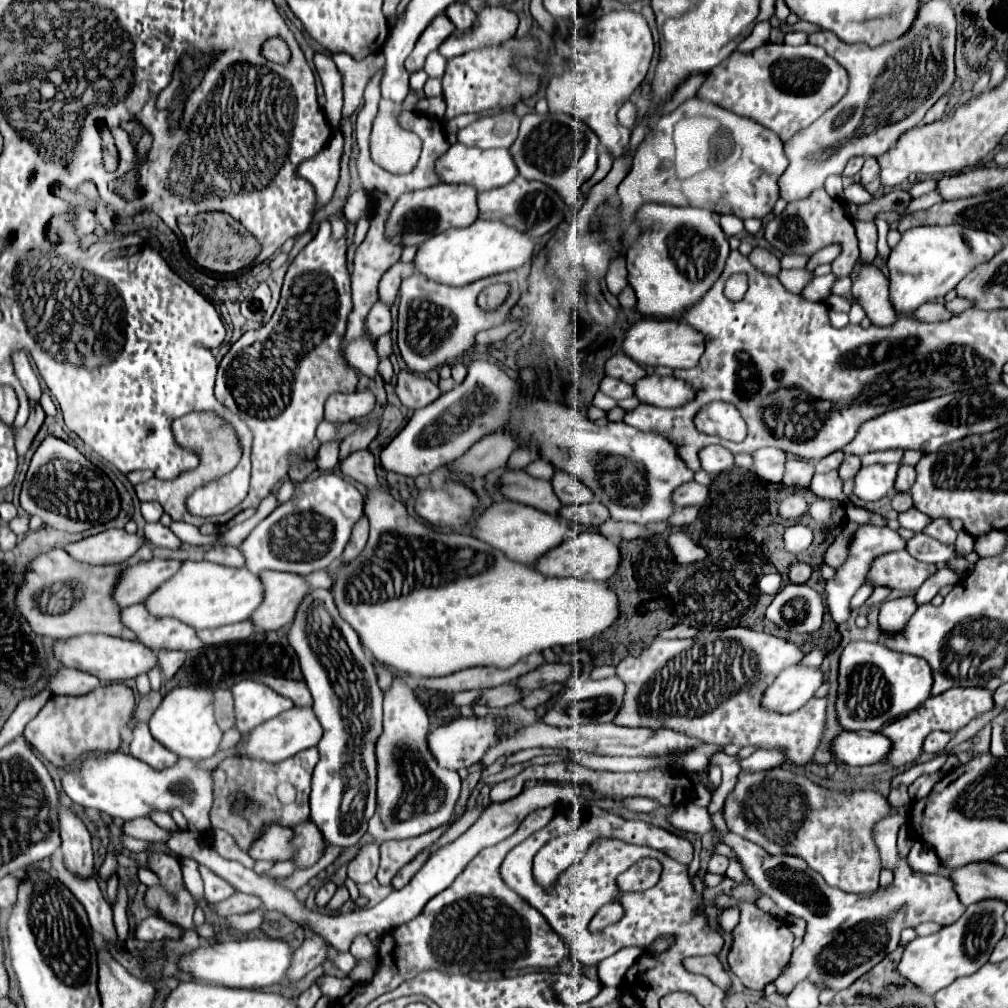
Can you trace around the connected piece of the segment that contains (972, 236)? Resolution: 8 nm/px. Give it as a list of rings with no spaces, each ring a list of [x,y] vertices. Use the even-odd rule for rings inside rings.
[[[916,226],[902,234],[902,240],[888,256],[890,270],[890,298],[898,314],[910,314],[926,302],[934,302],[952,292],[958,282],[978,264],[992,260],[1004,242],[986,230],[972,230],[964,226]]]

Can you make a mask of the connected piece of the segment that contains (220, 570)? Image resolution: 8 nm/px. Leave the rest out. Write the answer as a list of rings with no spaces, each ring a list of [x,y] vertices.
[[[184,560],[180,570],[168,578],[160,590],[154,590],[148,596],[148,602],[142,604],[148,606],[148,612],[156,614],[158,618],[176,618],[188,626],[194,626],[194,630],[204,630],[248,620],[252,610],[260,606],[262,596],[264,588],[260,578],[248,568],[228,568],[206,560]]]

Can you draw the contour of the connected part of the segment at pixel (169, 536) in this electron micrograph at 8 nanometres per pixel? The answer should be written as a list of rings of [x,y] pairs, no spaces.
[[[160,522],[146,524],[144,534],[146,534],[146,540],[152,542],[154,546],[164,546],[164,548],[170,548],[170,550],[180,550],[180,546],[182,546],[180,538],[176,538],[174,532],[170,528],[162,526]]]

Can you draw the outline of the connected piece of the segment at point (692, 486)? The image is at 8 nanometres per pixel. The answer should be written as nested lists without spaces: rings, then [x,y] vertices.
[[[686,482],[682,486],[678,486],[676,492],[672,492],[672,504],[676,508],[682,506],[702,506],[708,498],[708,488],[698,484],[698,482]]]

